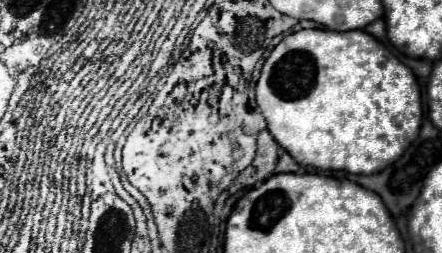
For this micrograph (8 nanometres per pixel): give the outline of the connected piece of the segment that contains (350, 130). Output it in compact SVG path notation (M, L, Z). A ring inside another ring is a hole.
M299 30L283 38L271 52L271 56L265 60L261 68L261 78L257 82L257 106L267 120L267 130L275 138L275 142L285 148L291 158L301 164L301 166L313 166L319 170L343 170L349 174L375 174L385 170L389 164L393 164L405 150L407 146L417 138L419 126L421 126L421 92L415 80L415 74L401 64L381 42L377 42L371 34L365 30L349 30L349 32L331 32L331 30Z

